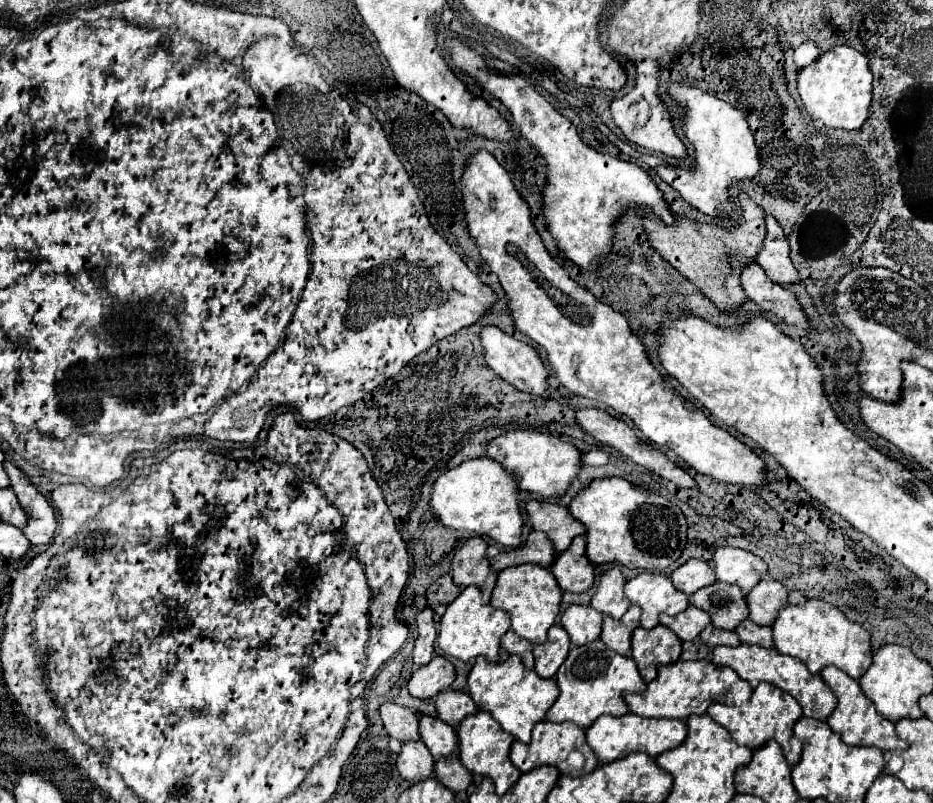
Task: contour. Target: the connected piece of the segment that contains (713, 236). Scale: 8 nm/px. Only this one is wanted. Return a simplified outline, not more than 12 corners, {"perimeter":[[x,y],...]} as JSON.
{"perimeter":[[742,193],[736,229],[642,219],[650,245],[724,313],[746,301],[744,265],[766,211]]}

